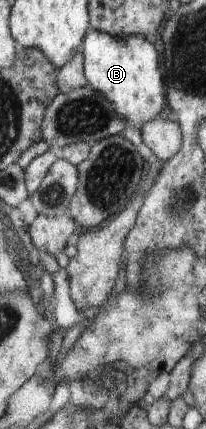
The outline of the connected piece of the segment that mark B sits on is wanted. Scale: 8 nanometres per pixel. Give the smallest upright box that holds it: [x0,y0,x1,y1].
[82,30,165,128]

